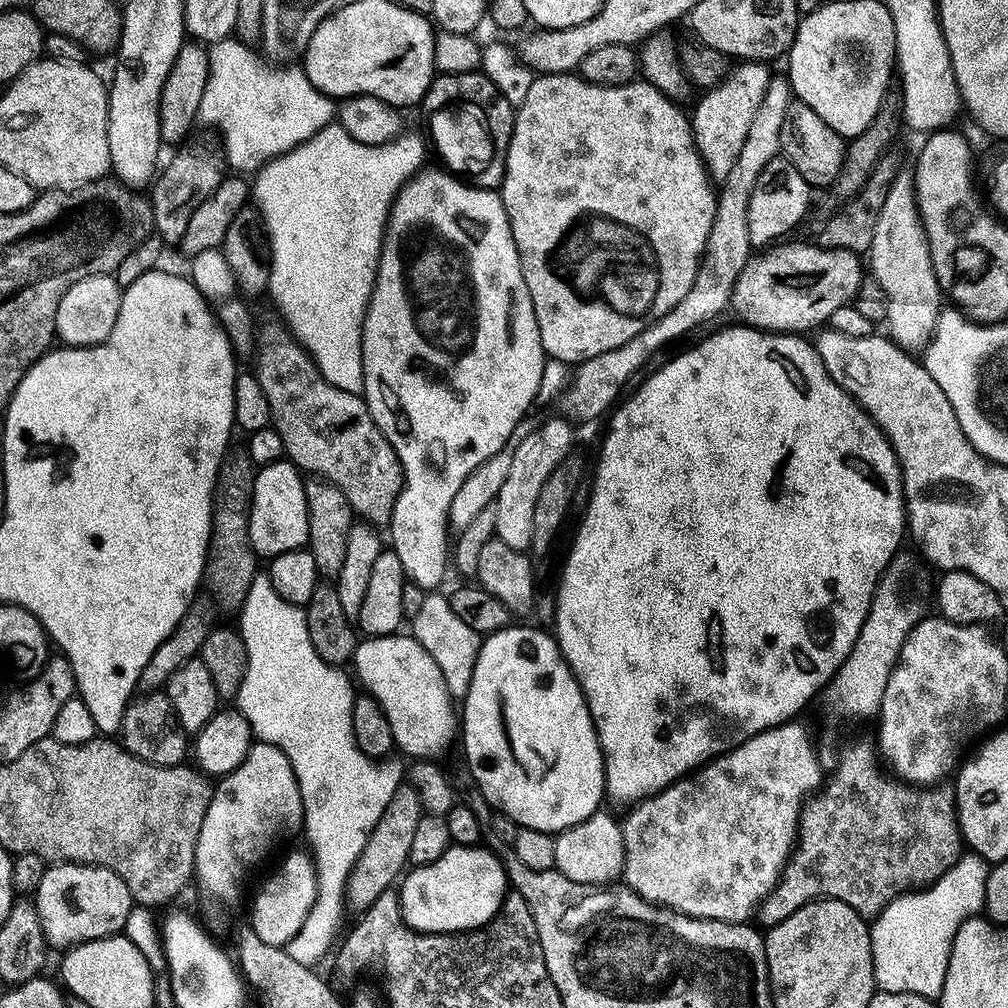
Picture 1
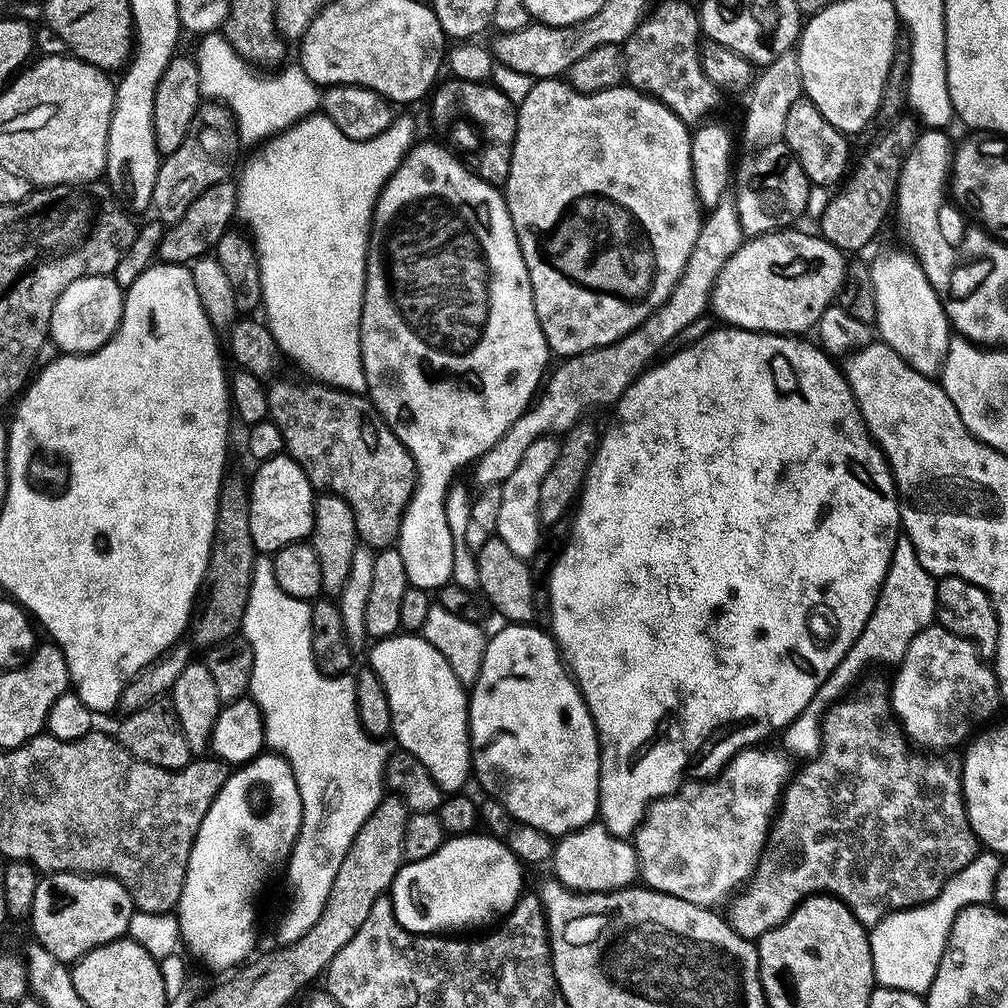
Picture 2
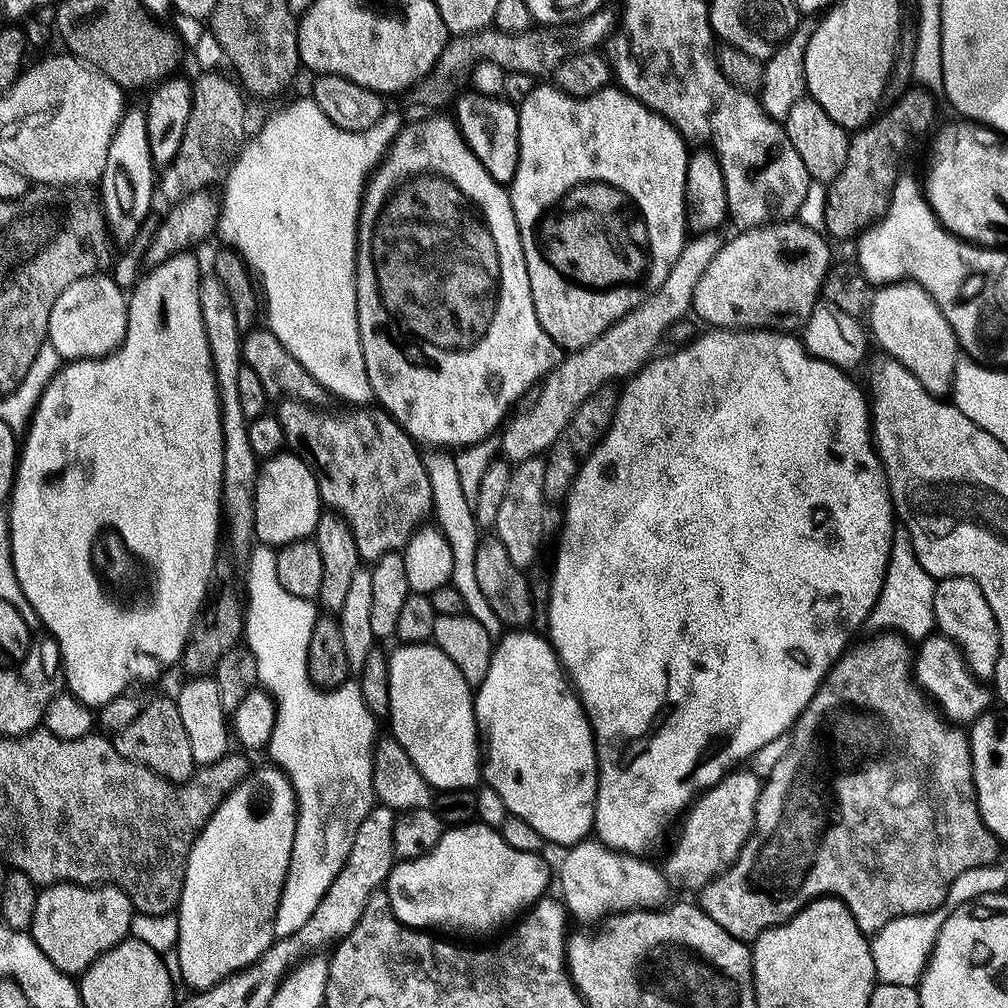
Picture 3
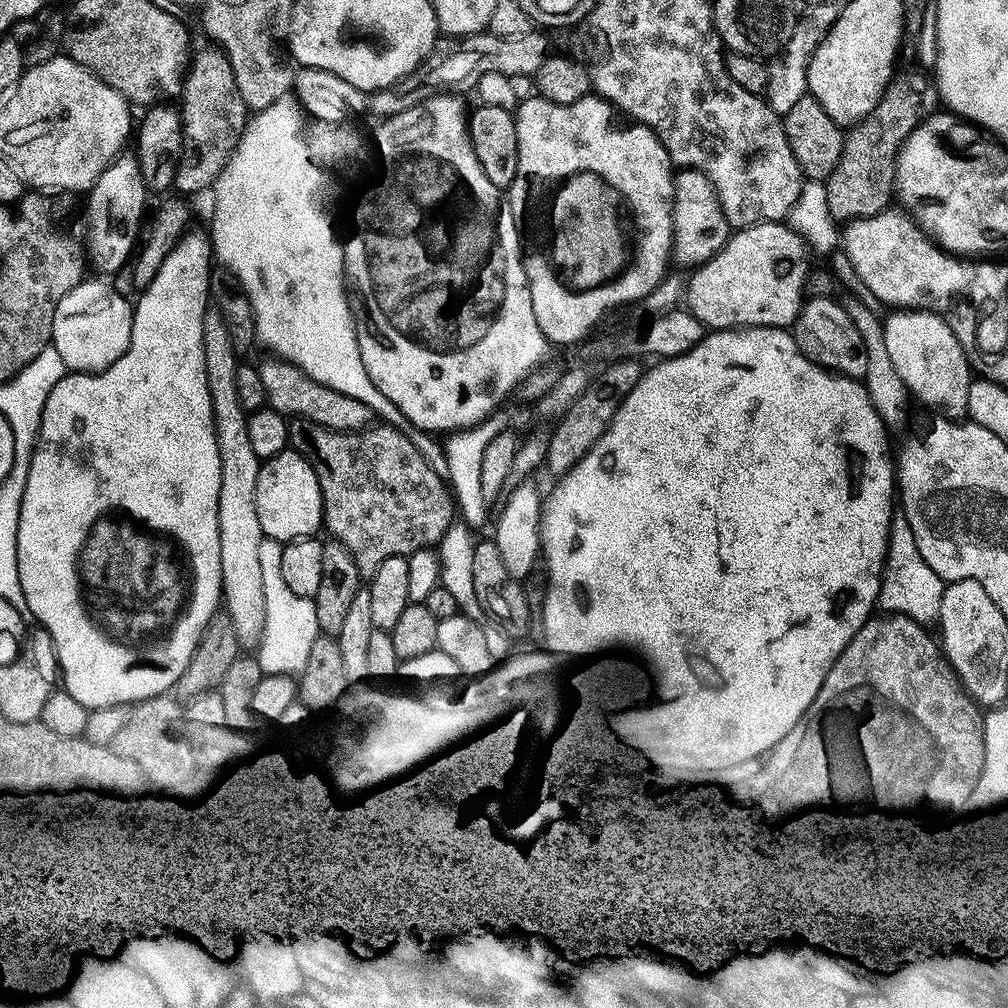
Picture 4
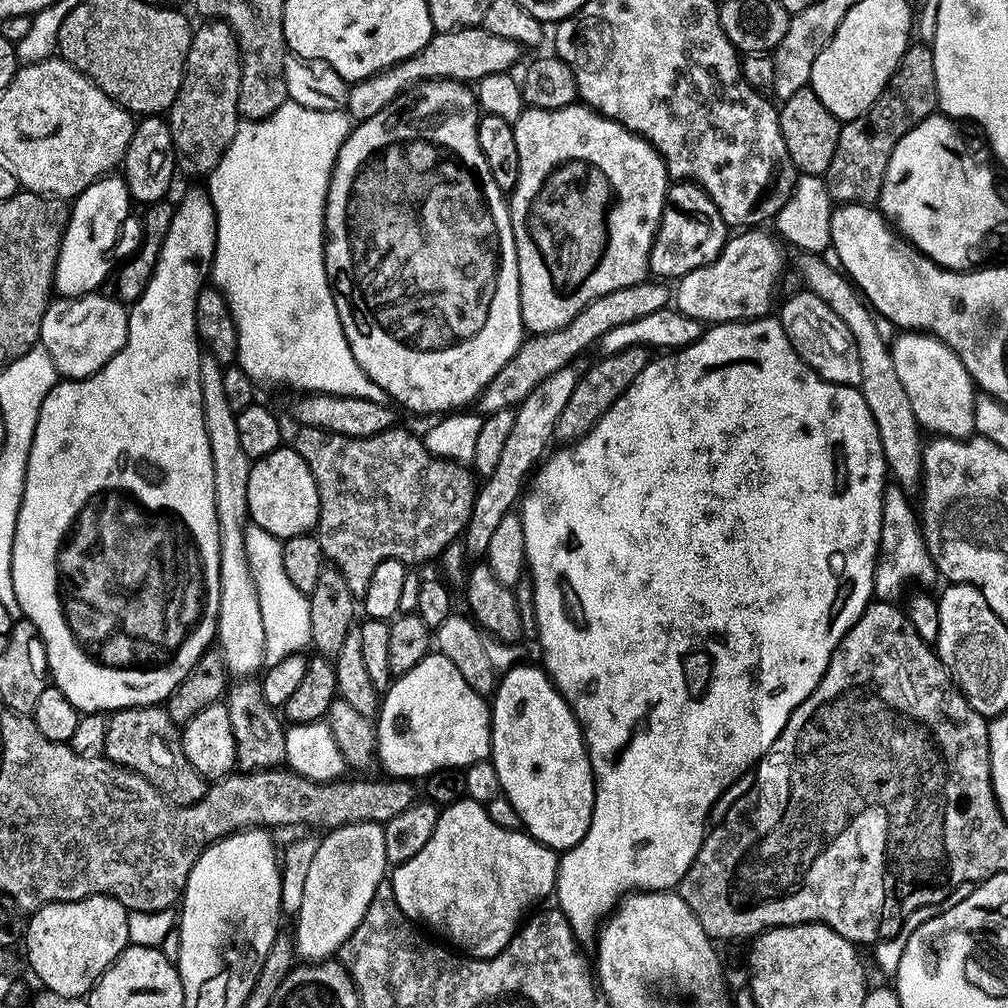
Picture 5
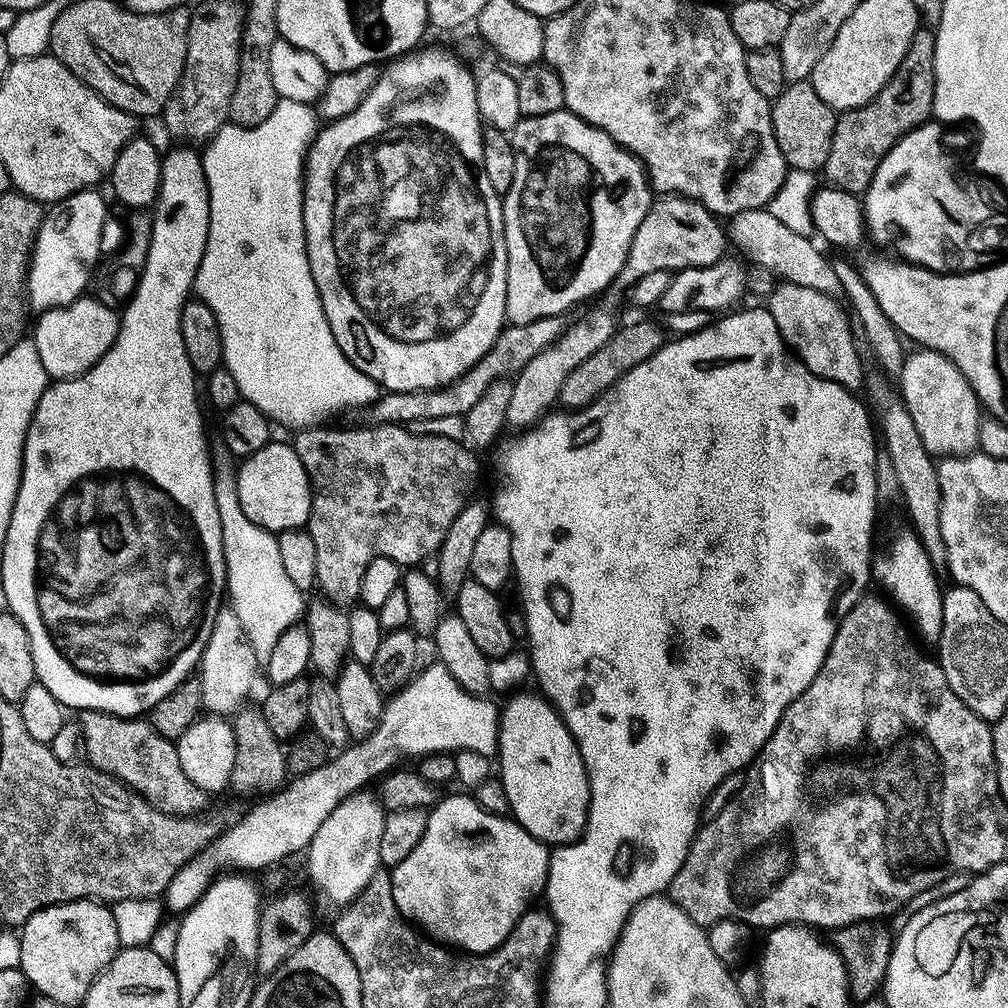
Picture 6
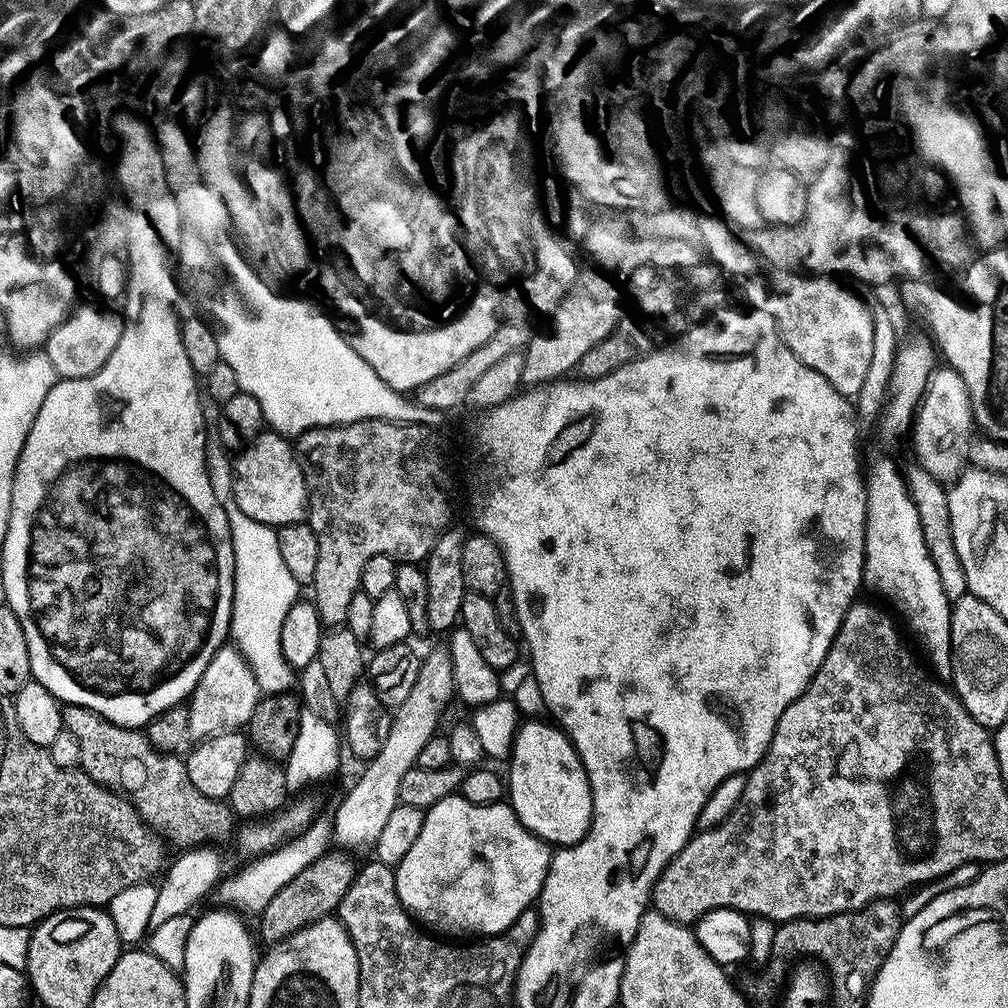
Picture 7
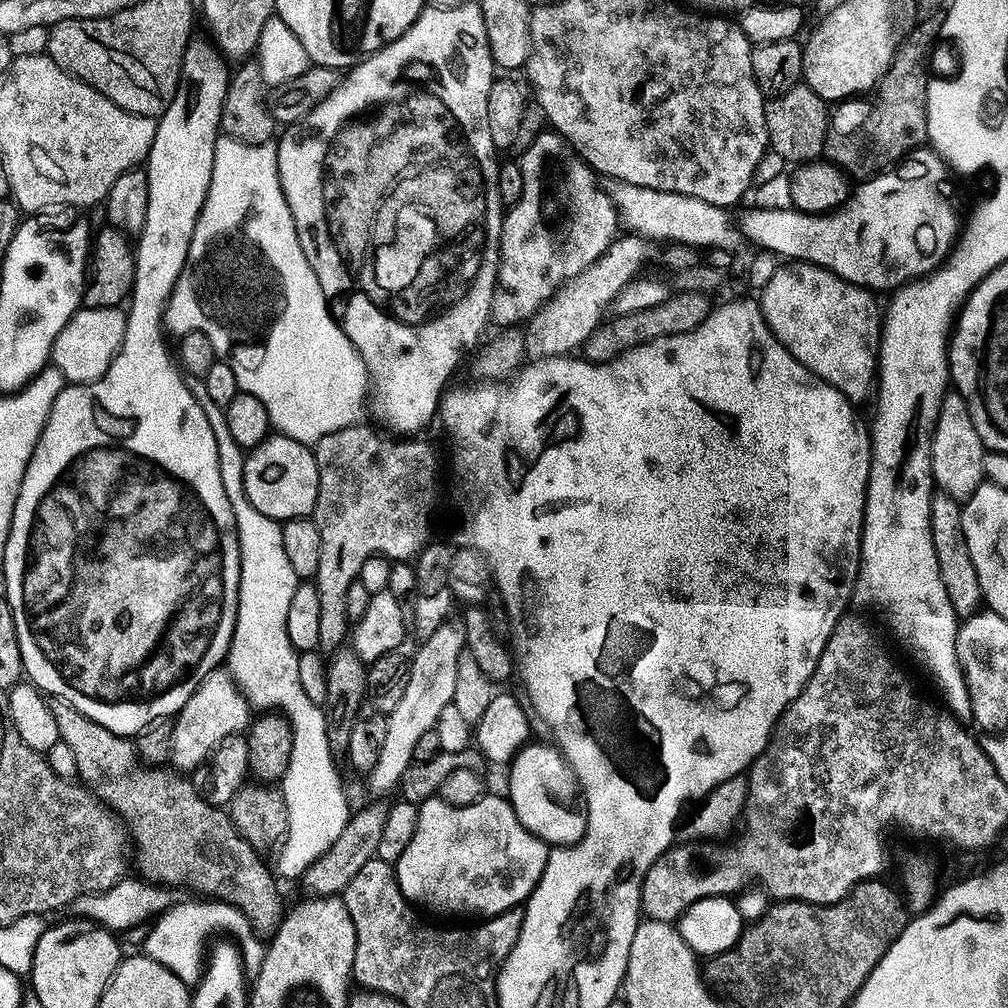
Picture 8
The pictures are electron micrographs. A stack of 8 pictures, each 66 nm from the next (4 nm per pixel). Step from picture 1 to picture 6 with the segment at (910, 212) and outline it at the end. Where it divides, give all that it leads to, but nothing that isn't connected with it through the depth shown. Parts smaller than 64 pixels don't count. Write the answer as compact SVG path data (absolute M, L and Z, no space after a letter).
M916 350L904 361L898 389L925 449L933 458L957 458L977 451L982 409L970 382L940 352Z

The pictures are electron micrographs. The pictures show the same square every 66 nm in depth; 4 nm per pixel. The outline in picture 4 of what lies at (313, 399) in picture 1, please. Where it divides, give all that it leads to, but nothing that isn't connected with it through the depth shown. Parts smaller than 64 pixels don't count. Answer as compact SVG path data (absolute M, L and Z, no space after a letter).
M296 418L288 425L288 443L310 462L324 499L323 523L352 555L351 563L361 577L371 578L391 556L411 556L420 548L439 544L454 521L454 497L445 477L430 468L403 431L369 426L358 432L332 432L313 420Z

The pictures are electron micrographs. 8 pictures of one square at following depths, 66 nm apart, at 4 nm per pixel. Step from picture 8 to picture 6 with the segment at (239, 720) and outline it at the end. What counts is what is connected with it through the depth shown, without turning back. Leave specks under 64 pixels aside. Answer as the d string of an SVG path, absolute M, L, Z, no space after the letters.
M230 606L221 607L220 613L216 615L212 637L198 665L203 707L212 714L235 713L247 701L244 699L256 680L256 667L256 655L248 645L244 628L238 622L234 610Z

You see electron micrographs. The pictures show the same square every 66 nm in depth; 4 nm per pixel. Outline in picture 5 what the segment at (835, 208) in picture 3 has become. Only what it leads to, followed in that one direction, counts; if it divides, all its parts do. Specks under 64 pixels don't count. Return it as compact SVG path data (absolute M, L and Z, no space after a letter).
M909 43L898 62L895 74L890 78L890 82L884 87L877 100L860 116L841 123L838 150L834 150L834 158L826 173L828 190L833 201L846 204L868 204L875 201L880 195L882 178L886 174L886 166L890 162L890 154L894 154L894 146L898 146L900 139L910 130L914 130L914 126L918 126L918 122L922 122L927 116L933 115L937 111L938 93L934 74L934 54L927 43L916 43Z

